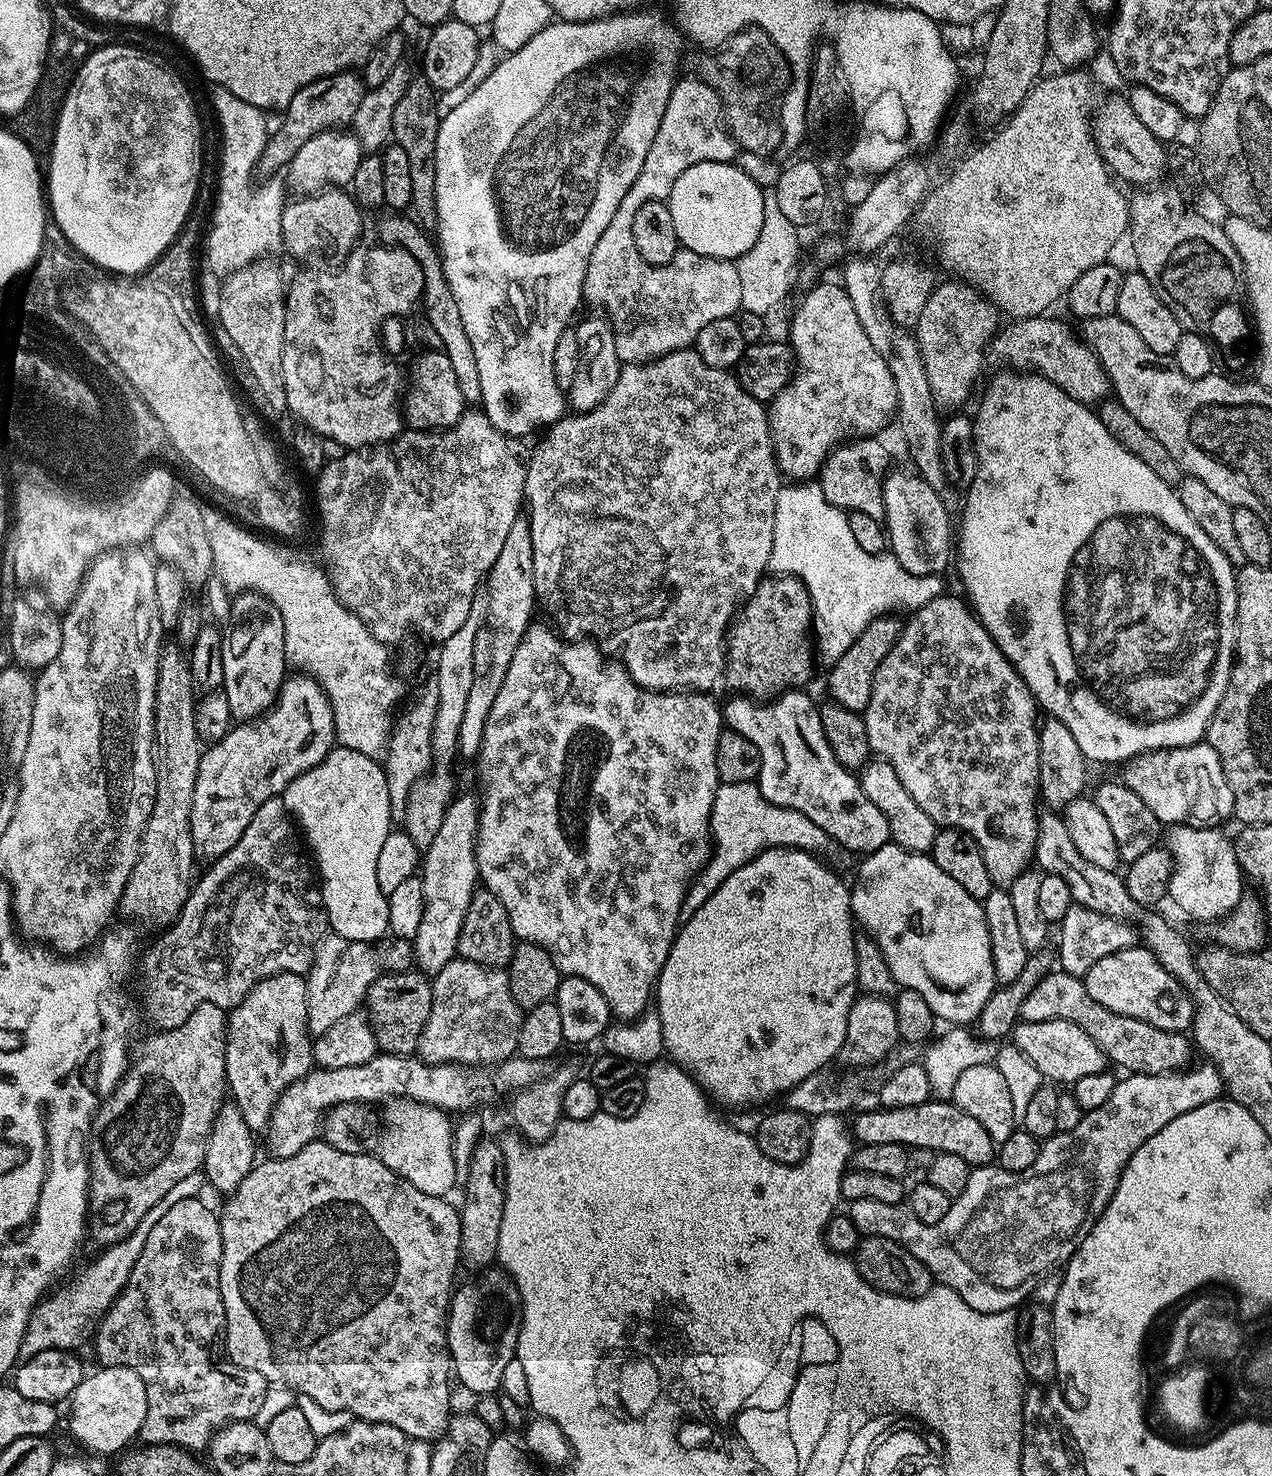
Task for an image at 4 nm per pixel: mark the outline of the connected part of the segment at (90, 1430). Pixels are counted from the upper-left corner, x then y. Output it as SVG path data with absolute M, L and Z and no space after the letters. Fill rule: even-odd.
M100 1366L97 1369L97 1372L89 1371L84 1381L72 1391L68 1428L86 1451L112 1456L115 1452L123 1453L129 1447L127 1444L140 1435L140 1427L146 1418L146 1386L142 1378L126 1366Z

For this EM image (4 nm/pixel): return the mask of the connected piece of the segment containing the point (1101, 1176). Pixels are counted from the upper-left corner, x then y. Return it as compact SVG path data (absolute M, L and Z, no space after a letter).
M1201 1062L1197 1068L1191 1068L1166 1074L1128 1074L1117 1079L1114 1094L1110 1094L1110 1098L1106 1098L1098 1110L1084 1113L1078 1122L1076 1132L1084 1132L1084 1153L1070 1157L1068 1164L1061 1168L1047 1164L1044 1158L1037 1160L1035 1168L1022 1173L1007 1172L999 1166L973 1168L966 1182L966 1190L955 1196L942 1222L918 1222L918 1218L914 1218L912 1211L904 1204L874 1202L870 1198L851 1201L847 1205L846 1215L864 1236L890 1238L910 1250L918 1262L928 1267L937 1285L954 1290L962 1302L974 1310L981 1314L1007 1313L1012 1310L1008 1308L1015 1304L1023 1305L1023 1300L1039 1289L1041 1280L1055 1269L1052 1268L1055 1264L1067 1265L1080 1244L1080 1237L1092 1229L1092 1223L1102 1214L1102 1210L1106 1210L1120 1181L1120 1172L1130 1162L1134 1150L1138 1150L1146 1138L1158 1134L1166 1122L1174 1122L1178 1114L1186 1114L1206 1102L1221 1099L1224 1083L1216 1073L1216 1067Z

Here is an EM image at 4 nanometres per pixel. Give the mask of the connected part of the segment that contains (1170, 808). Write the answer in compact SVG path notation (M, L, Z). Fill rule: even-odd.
M1206 742L1143 752L1141 756L1135 756L1127 761L1122 771L1124 771L1122 783L1130 790L1134 790L1134 794L1138 794L1142 802L1146 802L1150 814L1154 814L1154 818L1158 818L1161 825L1185 823L1200 792L1204 792L1204 800L1214 815L1229 817L1233 815L1234 796L1230 794L1222 762L1214 746Z

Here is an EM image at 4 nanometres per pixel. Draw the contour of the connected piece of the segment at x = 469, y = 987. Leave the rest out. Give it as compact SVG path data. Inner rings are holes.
M454 959L432 980L430 1018L420 1039L418 1055L428 1064L495 1066L517 1055L522 1010L514 1002L508 973Z

